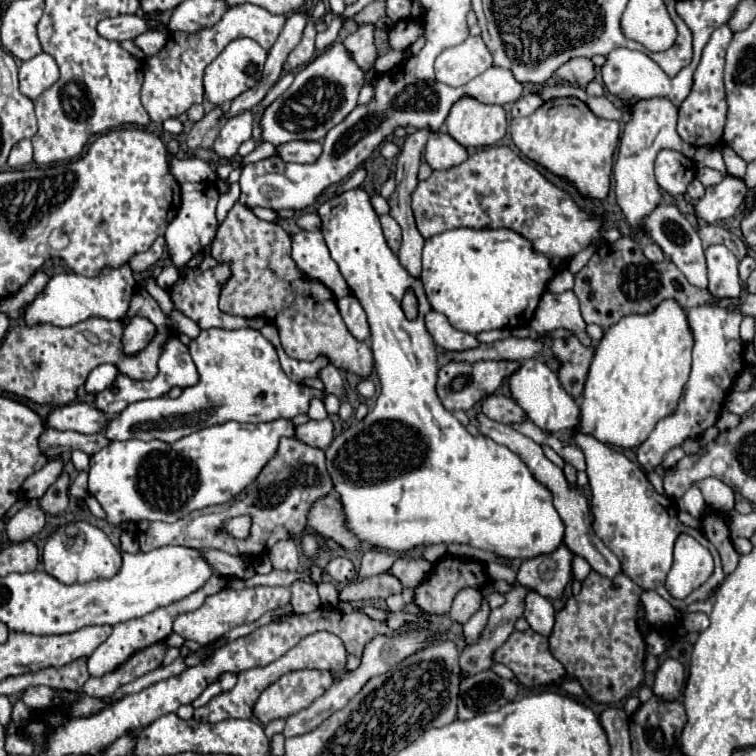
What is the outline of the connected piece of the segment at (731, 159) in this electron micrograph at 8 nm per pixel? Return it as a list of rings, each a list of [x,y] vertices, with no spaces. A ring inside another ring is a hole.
[[[728,146],[723,148],[722,155],[726,165],[727,172],[733,176],[740,178],[744,177],[744,165],[742,162],[738,163],[738,155]]]

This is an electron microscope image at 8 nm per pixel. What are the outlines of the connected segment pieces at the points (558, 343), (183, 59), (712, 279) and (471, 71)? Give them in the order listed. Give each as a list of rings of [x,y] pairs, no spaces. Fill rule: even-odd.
[[[575,336],[553,340],[553,356],[561,362],[559,382],[573,396],[579,398],[583,392],[585,376],[593,358],[593,350],[585,348]]]
[[[239,4],[231,6],[215,26],[201,28],[191,34],[171,32],[163,50],[145,60],[145,82],[141,90],[141,102],[151,120],[161,124],[167,118],[179,118],[193,104],[201,104],[205,96],[203,88],[205,68],[223,52],[223,48],[237,38],[251,38],[259,42],[265,50],[269,50],[275,44],[285,20],[287,18],[283,14],[271,14],[261,6]]]
[[[709,246],[705,250],[707,268],[709,268],[709,286],[707,290],[713,298],[739,298],[743,294],[739,280],[739,262],[725,246]]]
[[[469,36],[465,42],[447,48],[437,56],[435,74],[437,80],[447,86],[463,86],[491,66],[493,58],[481,36]]]

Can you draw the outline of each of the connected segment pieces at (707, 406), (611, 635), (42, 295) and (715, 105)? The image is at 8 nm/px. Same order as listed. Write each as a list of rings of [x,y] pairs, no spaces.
[[[715,302],[695,306],[687,310],[689,326],[693,328],[693,370],[685,384],[685,392],[679,400],[675,416],[661,420],[649,438],[637,448],[639,464],[649,472],[661,464],[665,452],[675,446],[681,446],[687,438],[699,438],[707,428],[715,426],[727,394],[731,392],[733,380],[743,370],[743,342],[739,338],[739,324],[743,314],[737,306],[719,306]]]
[[[591,572],[583,580],[581,592],[569,598],[565,608],[555,616],[549,650],[565,666],[567,676],[579,680],[595,702],[619,702],[643,682],[643,660],[647,650],[637,628],[641,592],[643,590],[625,574],[603,578]]]
[[[123,264],[119,268],[103,268],[99,276],[87,278],[79,276],[75,272],[63,272],[55,274],[45,288],[35,296],[35,300],[25,310],[25,324],[55,324],[55,326],[73,326],[77,322],[83,322],[93,316],[101,316],[105,320],[121,320],[131,304],[131,298],[135,294],[137,280],[133,276],[133,270],[129,264]]]
[[[727,24],[719,26],[707,46],[703,48],[703,58],[695,70],[693,76],[693,86],[689,96],[683,100],[679,106],[679,120],[677,120],[677,134],[691,146],[701,148],[701,146],[721,146],[723,144],[723,130],[725,130],[725,120],[727,120],[727,94],[725,94],[725,84],[723,84],[723,66],[725,66],[725,50],[729,46],[733,32],[729,30]]]

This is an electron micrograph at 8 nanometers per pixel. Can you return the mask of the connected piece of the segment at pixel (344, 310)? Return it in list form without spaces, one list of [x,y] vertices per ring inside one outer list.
[[[345,296],[341,300],[337,300],[339,312],[345,320],[347,330],[357,338],[357,340],[367,340],[369,338],[369,324],[367,324],[367,316],[365,310],[361,308],[359,300],[355,296]]]

